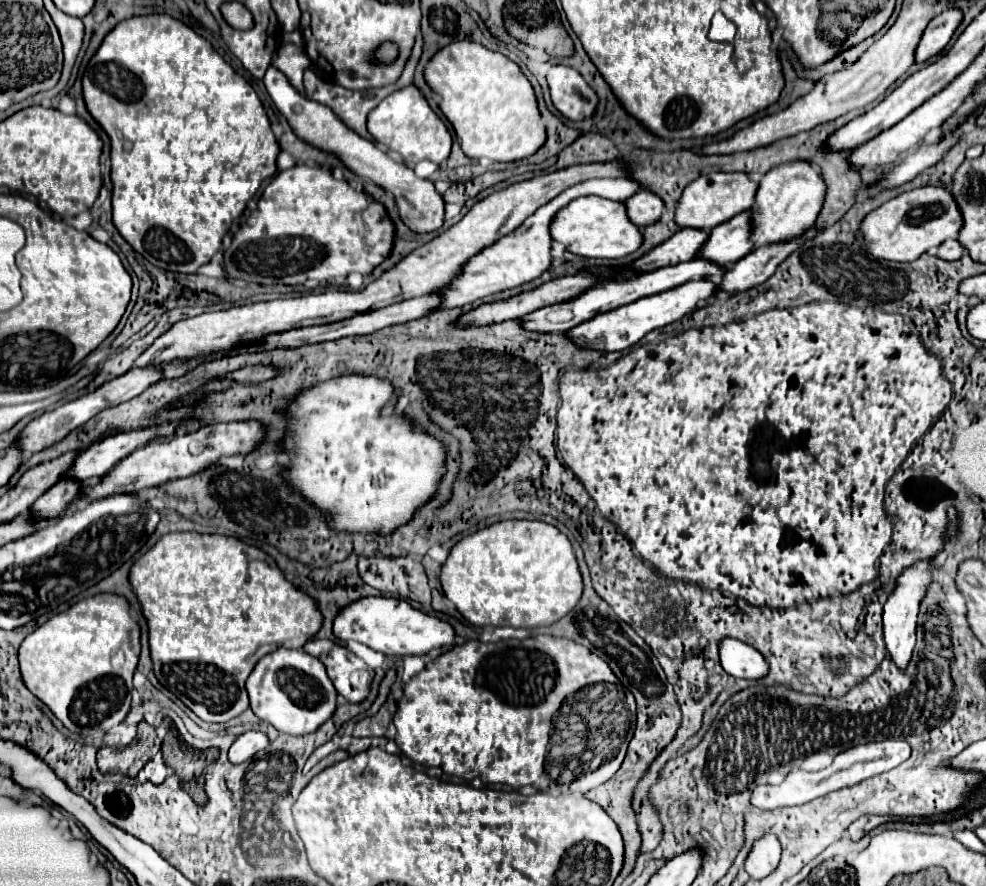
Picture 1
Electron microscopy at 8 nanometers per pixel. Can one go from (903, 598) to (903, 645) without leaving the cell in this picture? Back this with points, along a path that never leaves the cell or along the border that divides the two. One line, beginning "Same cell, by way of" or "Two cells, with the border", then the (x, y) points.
Same cell, by way of (898, 622)

